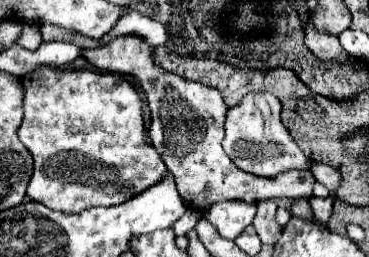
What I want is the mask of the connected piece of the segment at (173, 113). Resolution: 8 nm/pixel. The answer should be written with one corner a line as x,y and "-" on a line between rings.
134,34
118,36
102,48
84,50
84,58
88,58
88,62
100,70
130,74
140,80
152,112
148,134
154,148
160,152
162,162
174,174
182,200
186,200
192,210
208,210
212,204
218,204
222,200
242,200
252,204
276,196
286,196
292,200
312,196
316,180
310,170
288,170
276,178
262,178
234,166
222,150
224,116
228,110
222,94
210,86
182,80
180,76
160,68
154,62
152,46
144,38

